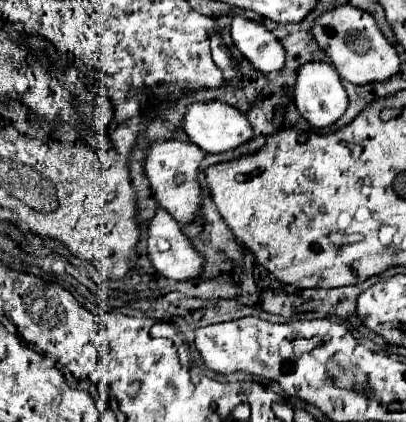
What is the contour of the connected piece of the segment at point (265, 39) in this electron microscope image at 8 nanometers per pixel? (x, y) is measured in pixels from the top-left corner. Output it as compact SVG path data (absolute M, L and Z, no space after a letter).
M234 17L232 39L242 55L262 73L280 71L286 65L282 43L262 23L248 17Z

